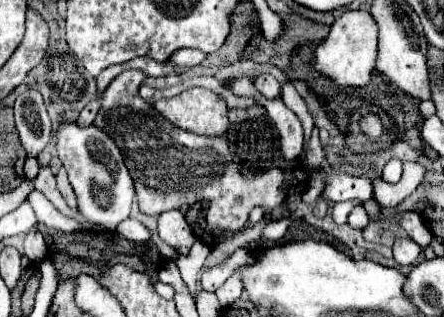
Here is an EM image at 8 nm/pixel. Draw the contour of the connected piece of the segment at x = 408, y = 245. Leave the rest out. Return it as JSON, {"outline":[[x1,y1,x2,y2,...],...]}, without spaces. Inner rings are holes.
{"outline":[[397,238,393,246,393,258,397,264,413,264,421,252,421,246,409,238]]}

